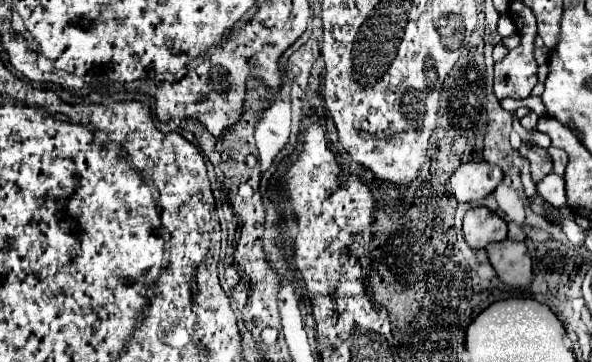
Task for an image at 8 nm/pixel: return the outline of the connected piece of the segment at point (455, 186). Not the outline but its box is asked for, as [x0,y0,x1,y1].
[451,163,503,203]

